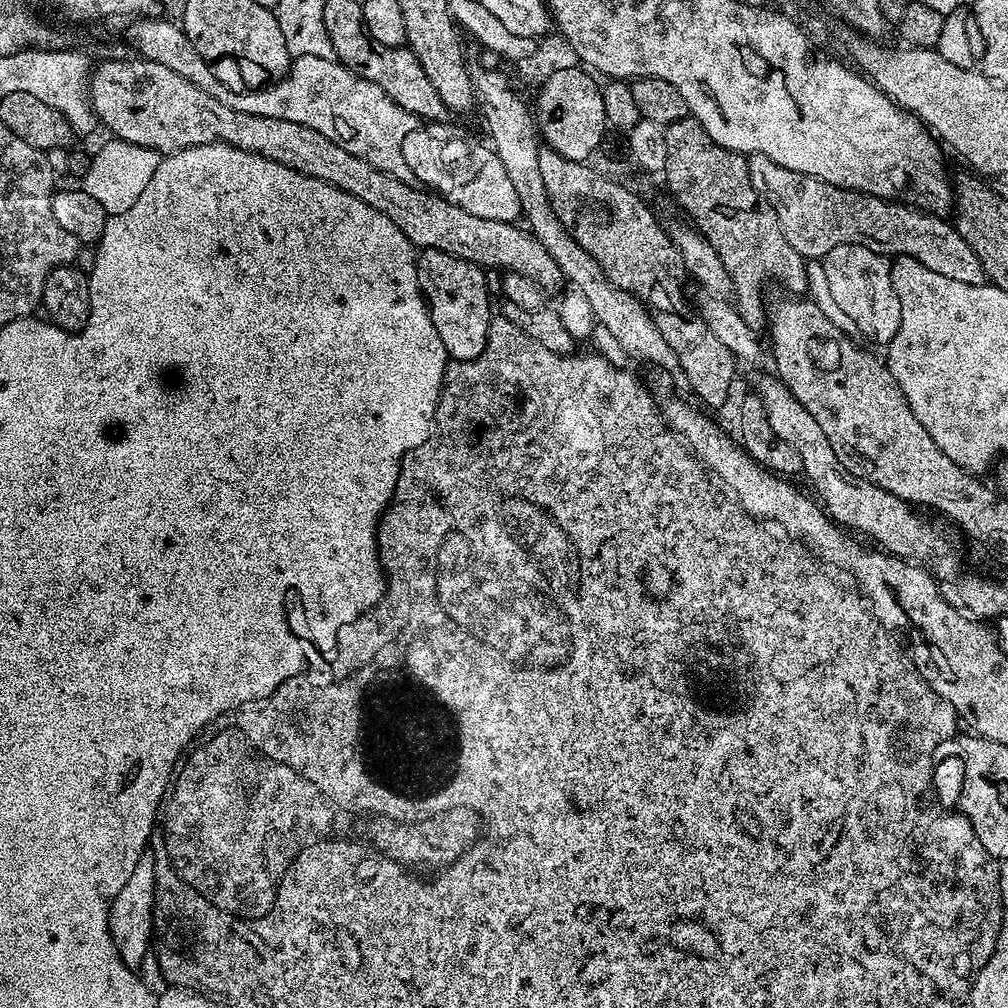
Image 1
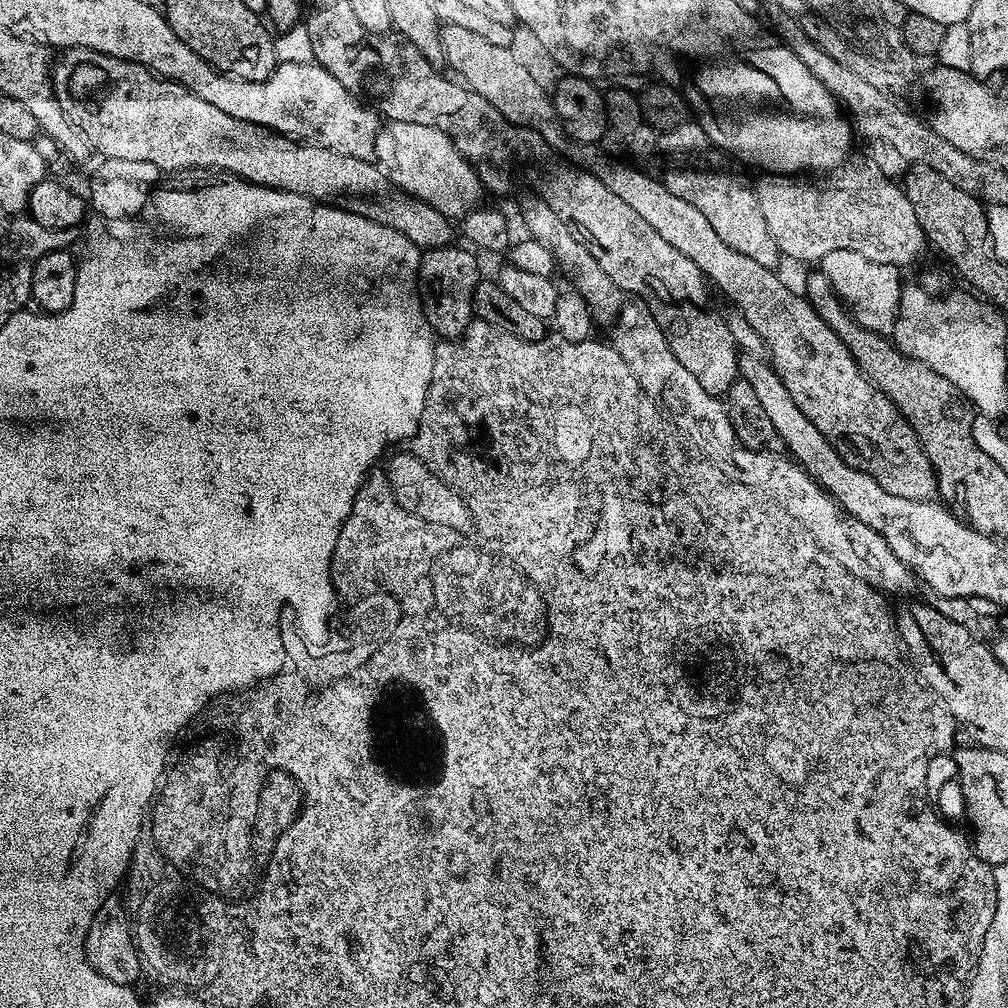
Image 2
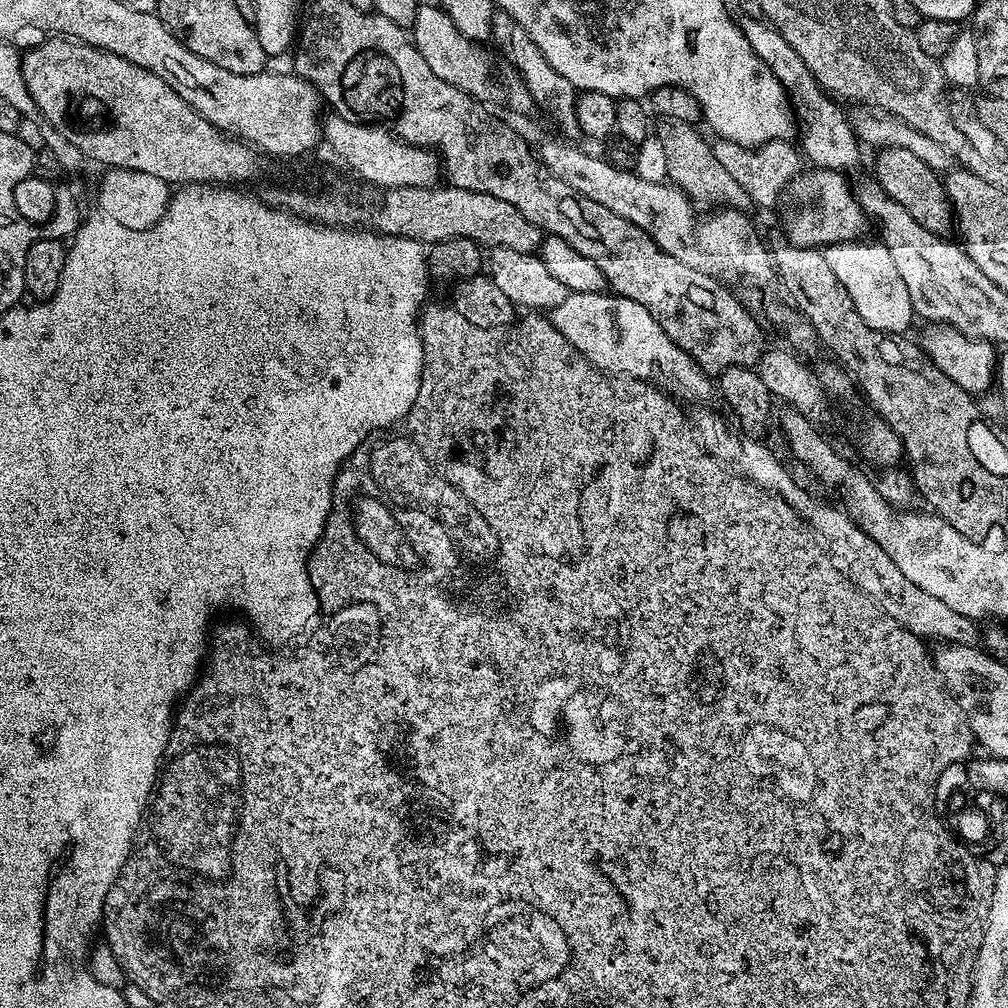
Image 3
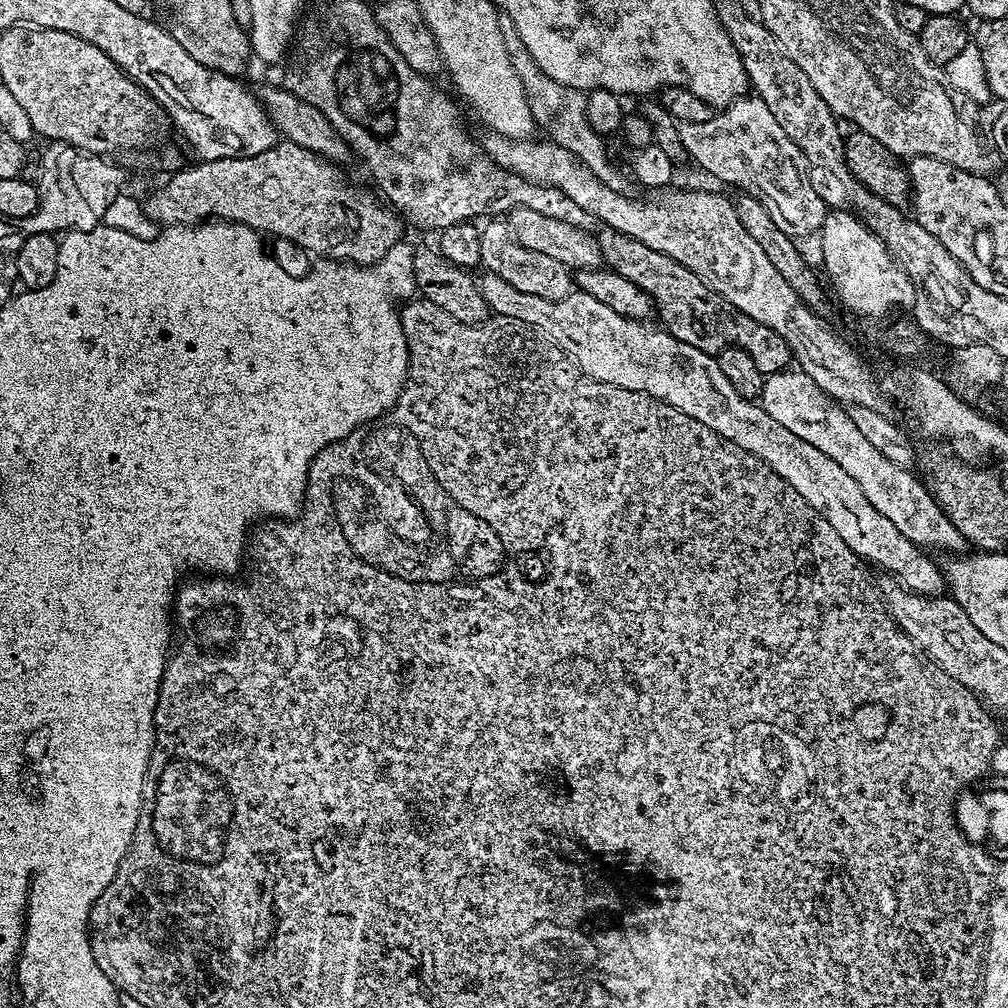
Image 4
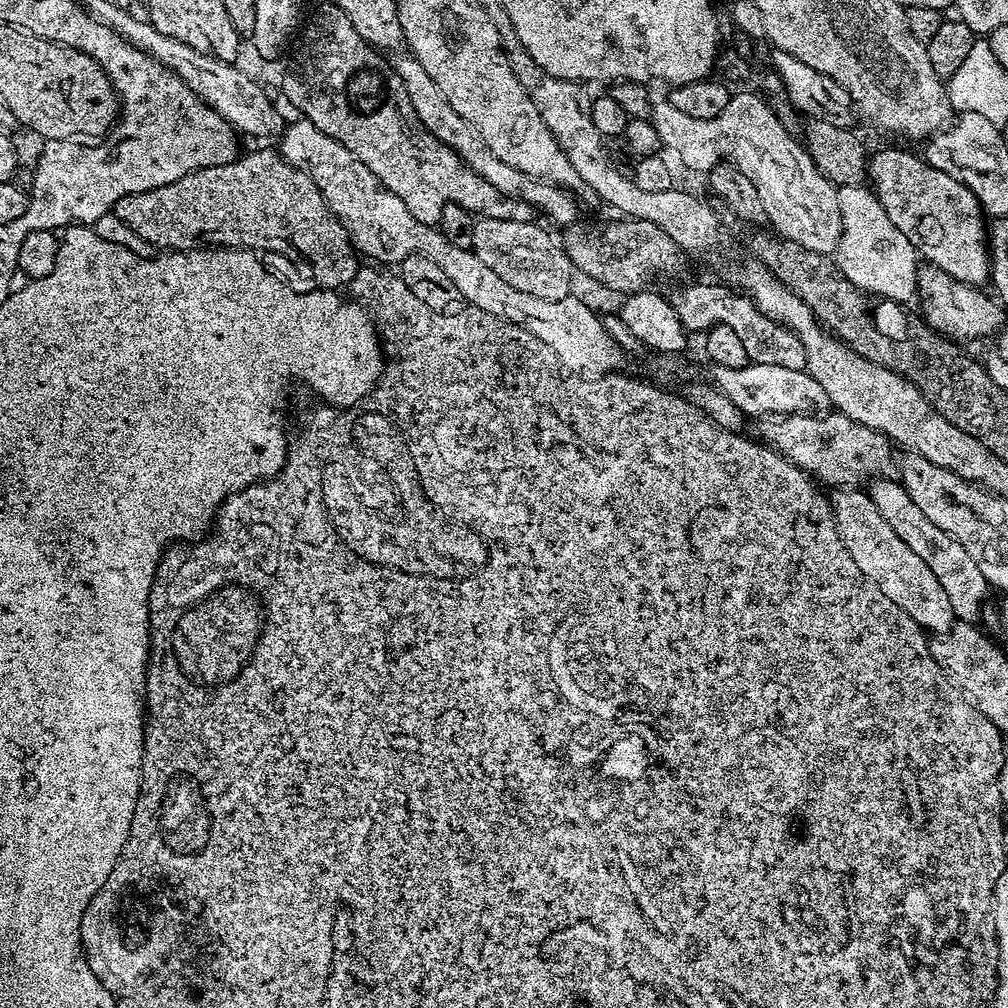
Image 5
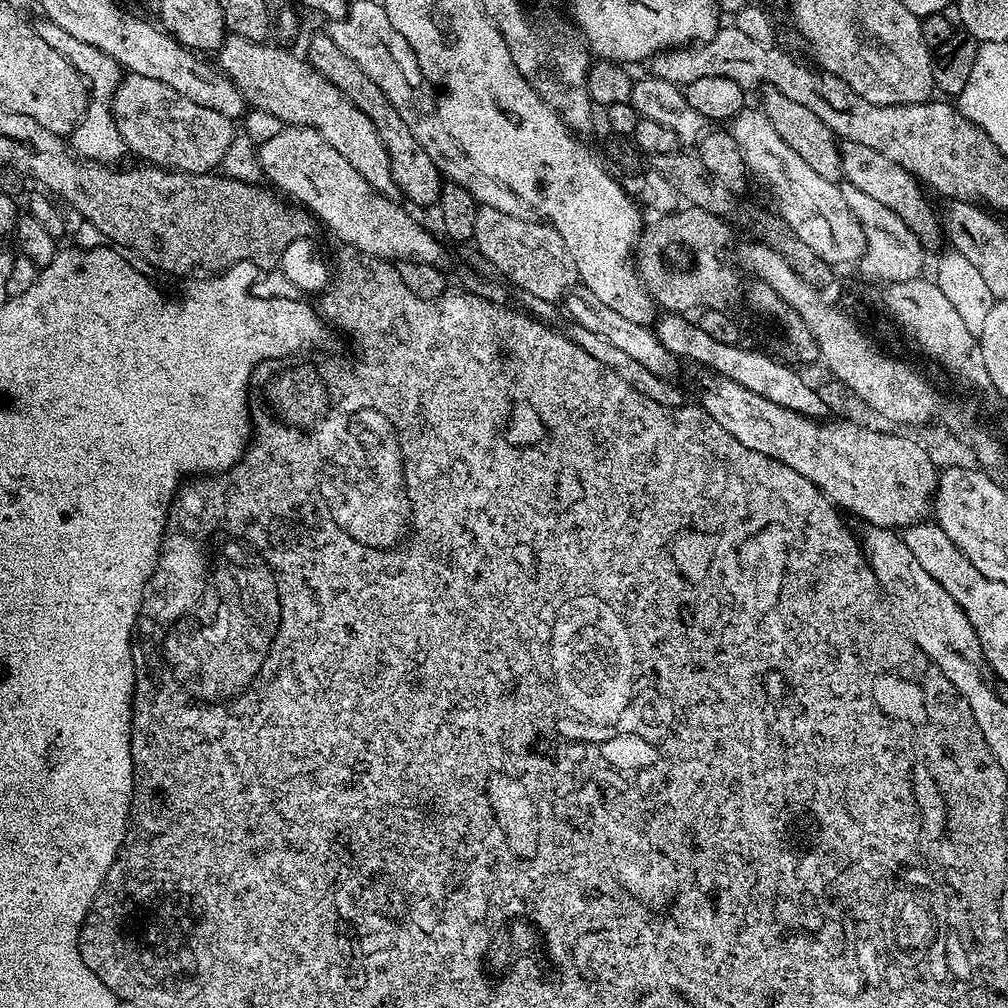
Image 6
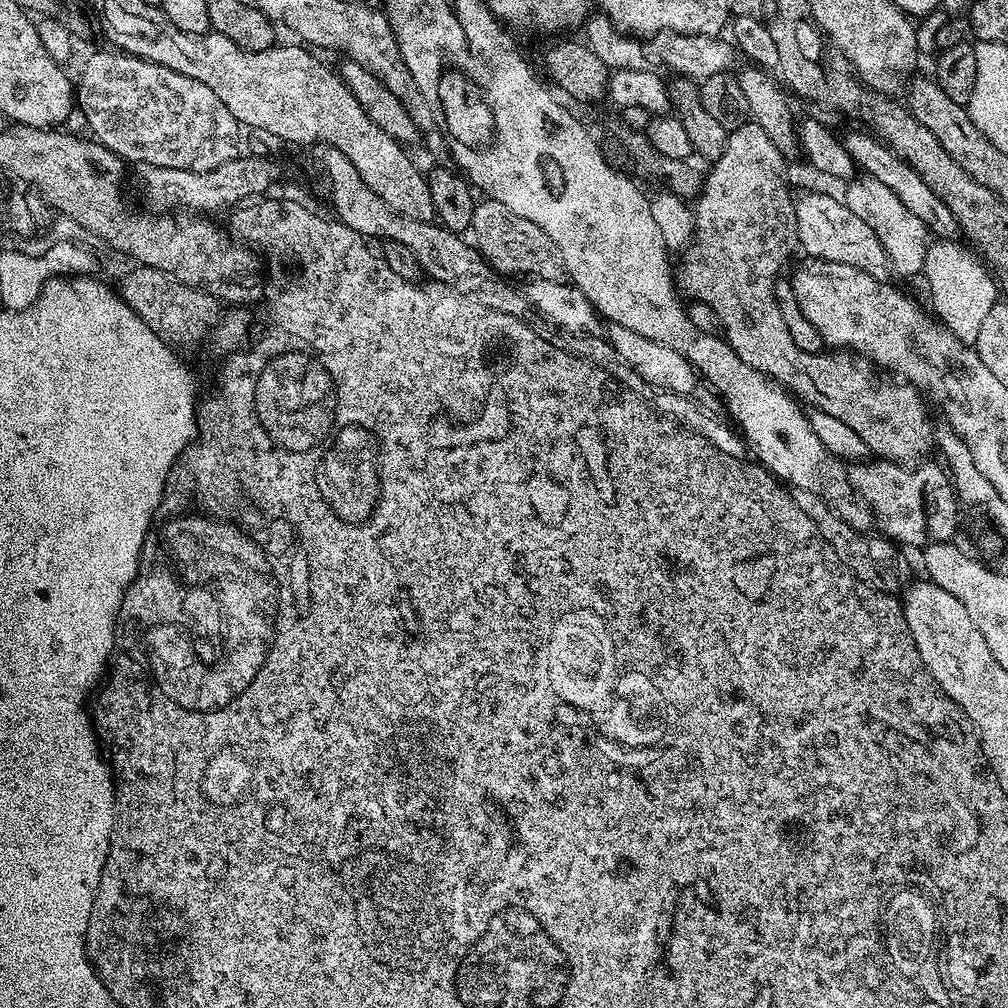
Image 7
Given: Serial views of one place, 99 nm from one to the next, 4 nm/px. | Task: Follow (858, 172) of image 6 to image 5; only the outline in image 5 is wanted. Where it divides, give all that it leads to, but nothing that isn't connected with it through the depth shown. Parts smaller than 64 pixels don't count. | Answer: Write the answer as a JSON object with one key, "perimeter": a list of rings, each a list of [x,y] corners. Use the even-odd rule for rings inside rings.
{"perimeter":[[[884,148],[881,152],[872,152],[868,158],[867,179],[870,187],[876,193],[882,210],[890,217],[890,222],[910,238],[917,253],[927,263],[935,268],[941,268],[955,280],[971,286],[984,286],[990,280],[990,244],[986,239],[986,213],[976,201],[975,194],[970,191],[958,178],[950,178],[942,170],[936,170],[919,155],[907,152],[904,148]]]}

